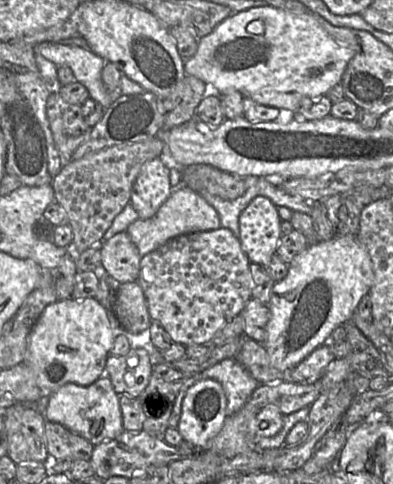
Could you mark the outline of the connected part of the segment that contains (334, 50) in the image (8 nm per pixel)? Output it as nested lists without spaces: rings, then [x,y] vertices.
[[[273,6],[250,8],[232,13],[218,24],[208,35],[198,40],[197,51],[184,63],[186,75],[195,76],[217,95],[238,91],[264,106],[295,112],[302,106],[304,98],[318,99],[336,84],[343,74],[354,51],[337,42],[310,15],[292,13]]]

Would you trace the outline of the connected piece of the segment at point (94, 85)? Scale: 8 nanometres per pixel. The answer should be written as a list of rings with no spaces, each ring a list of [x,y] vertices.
[[[43,42],[34,47],[35,53],[54,63],[57,67],[69,67],[77,82],[84,85],[91,99],[107,109],[119,96],[121,91],[110,93],[102,81],[102,69],[107,63],[91,50],[61,43]]]

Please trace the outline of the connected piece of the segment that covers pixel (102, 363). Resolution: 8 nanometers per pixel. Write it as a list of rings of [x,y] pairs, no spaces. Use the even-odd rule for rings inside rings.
[[[95,298],[57,300],[44,309],[35,323],[24,363],[34,371],[39,386],[47,393],[67,383],[89,386],[105,373],[117,328],[112,312]]]

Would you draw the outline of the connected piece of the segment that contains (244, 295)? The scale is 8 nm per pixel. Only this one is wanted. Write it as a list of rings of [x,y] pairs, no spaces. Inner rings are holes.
[[[227,228],[180,235],[144,255],[137,282],[152,320],[159,321],[174,342],[208,344],[237,316],[252,292],[251,262]]]

